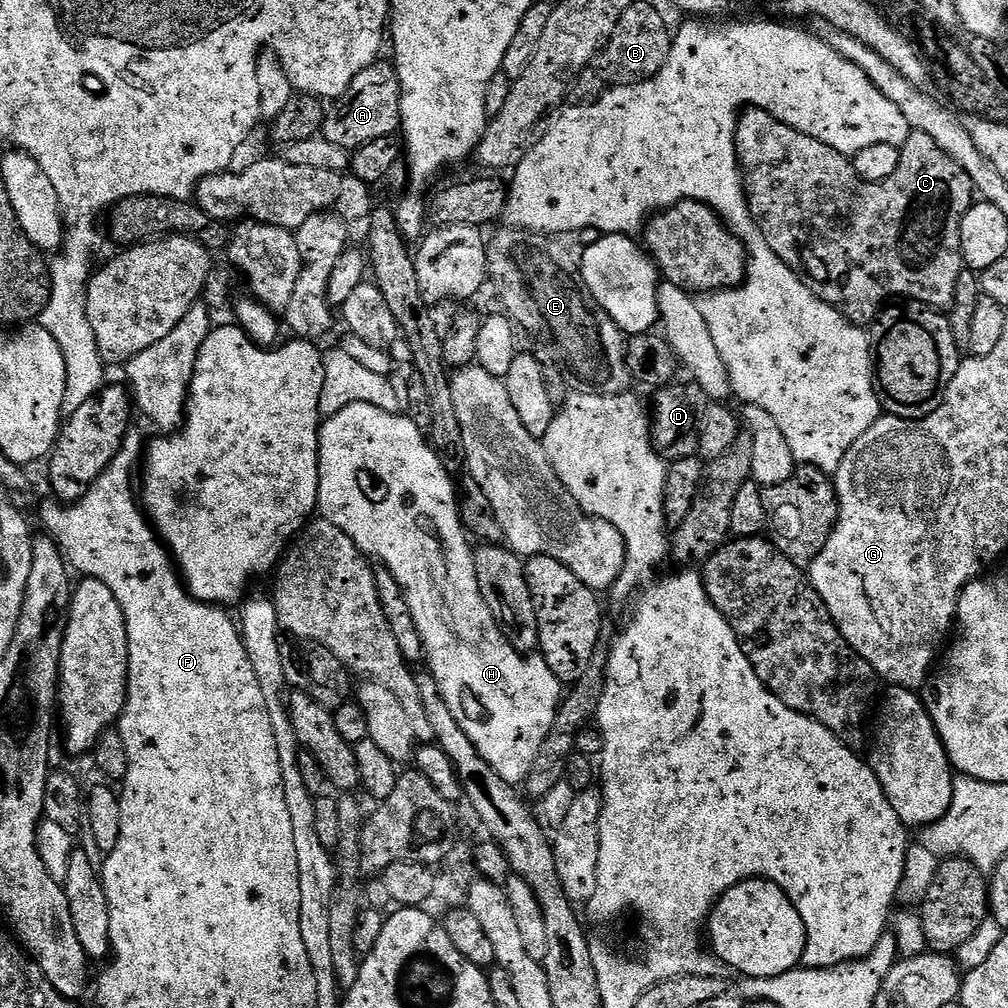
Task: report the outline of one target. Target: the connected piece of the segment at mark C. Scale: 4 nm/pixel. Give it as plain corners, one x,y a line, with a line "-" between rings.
746,108
736,117
736,157
740,163
740,177
744,179
744,192
748,196
750,214
770,250
798,274
798,278
813,294
822,298
830,306
837,310
857,326
868,326
880,315
882,309
889,303
891,296
904,296
905,301
917,304
927,304
928,307
937,310
948,310
955,301
955,286
958,284
959,275
966,271
962,252
962,220
963,216
971,210
974,203
974,189
970,178
951,158
937,148
936,143
926,134
915,130
909,131
906,142
900,148
900,161
898,170
890,174
882,182
866,182
858,178
851,159
844,156
838,150
826,146
818,138
810,138
810,134
802,134
774,118
766,110
761,108

